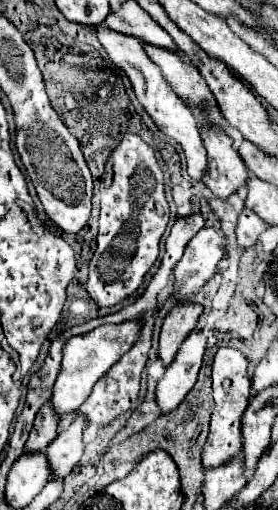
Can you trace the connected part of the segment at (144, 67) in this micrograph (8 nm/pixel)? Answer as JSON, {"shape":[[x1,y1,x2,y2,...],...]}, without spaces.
{"shape":[[100,25,96,31,98,31,98,39,100,39,102,47,106,49,106,53,110,55,112,63,114,63,116,67,120,67,120,69,128,75,128,79,130,79,130,83,132,83,132,87,134,87,134,93,136,93,136,97,138,97,138,101,140,101,142,107,148,111,148,115,154,119,154,123,158,125,158,129,160,129,162,133,166,133,168,137,176,139,176,141,182,145,184,153,186,153,186,157,188,157,188,175,190,175,192,179,200,181,200,179,202,179,202,173,204,173,204,169,206,169,206,149,204,149,204,145,202,145,202,137,200,137,200,133,198,133,198,125,196,125,196,119,194,119,192,111,190,111,190,109,182,103,182,99,170,89,170,85,166,83,166,79,162,77,162,71,158,69,158,65,154,65,154,63,150,61,150,57,146,55,146,51,144,51,144,47,140,45,138,39,126,37,126,35,122,35,122,33,114,33,112,29,108,29,108,27,104,27,104,25]]}

